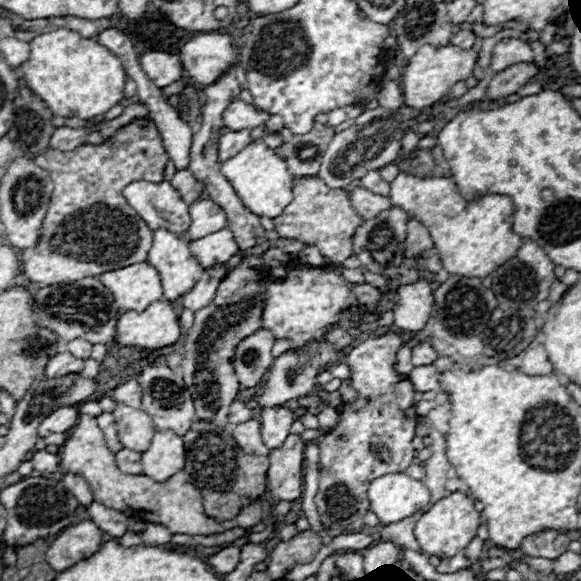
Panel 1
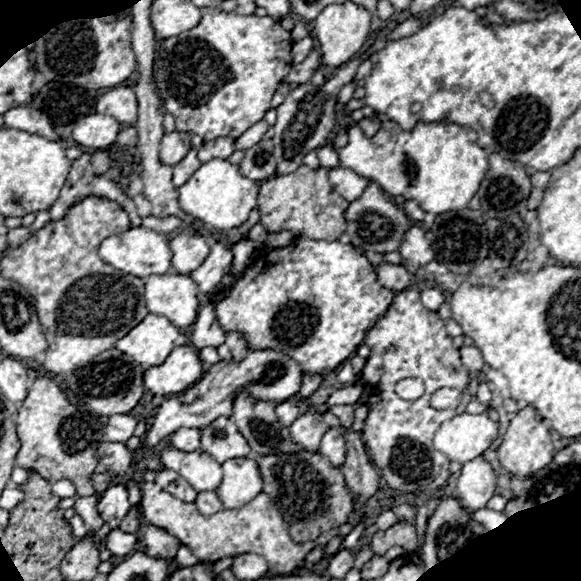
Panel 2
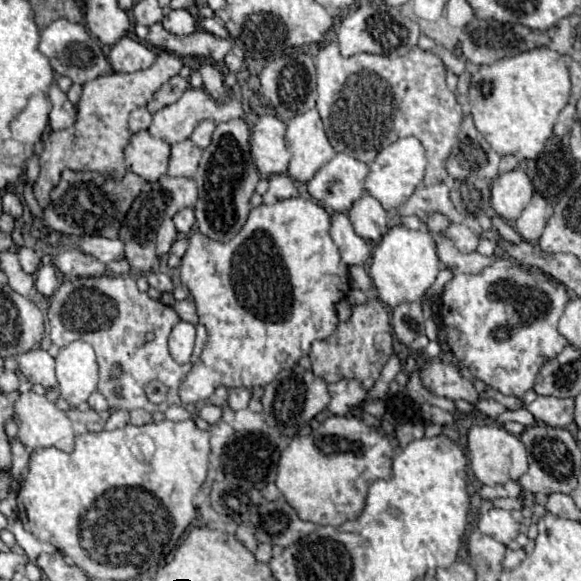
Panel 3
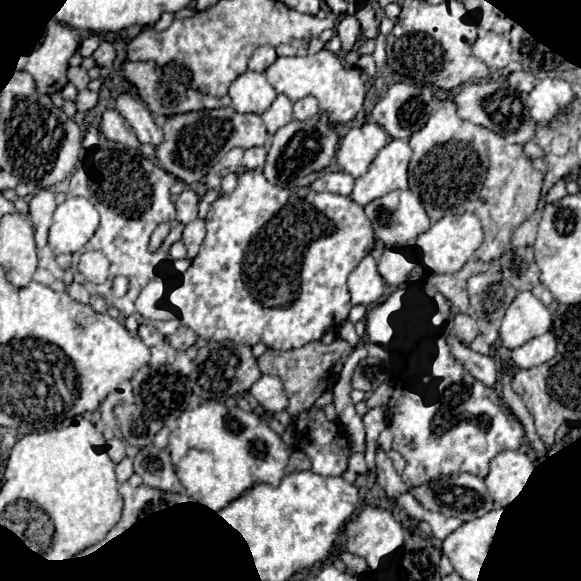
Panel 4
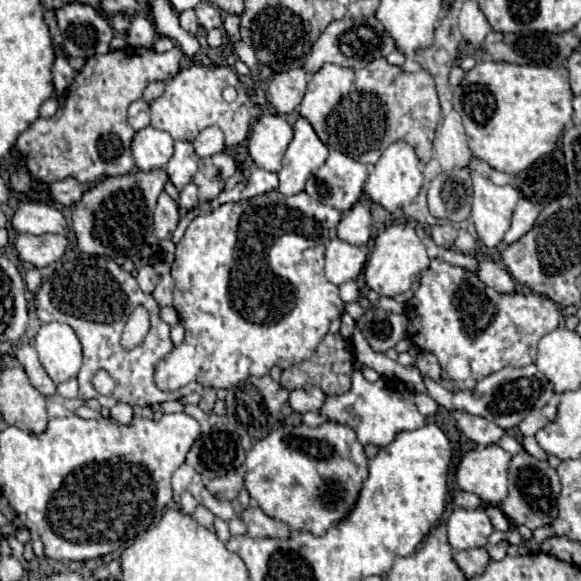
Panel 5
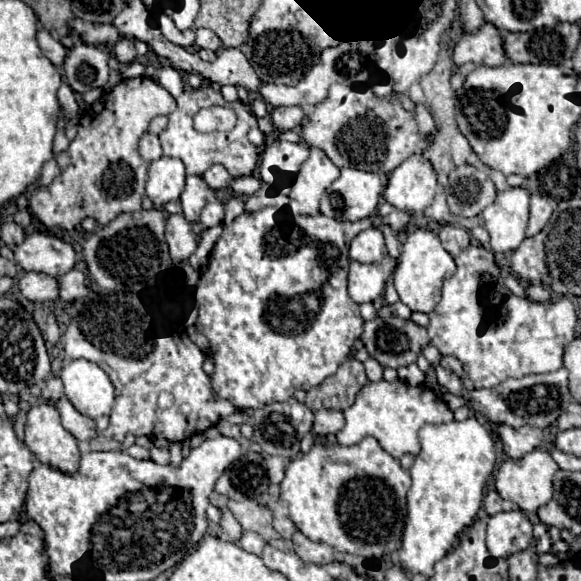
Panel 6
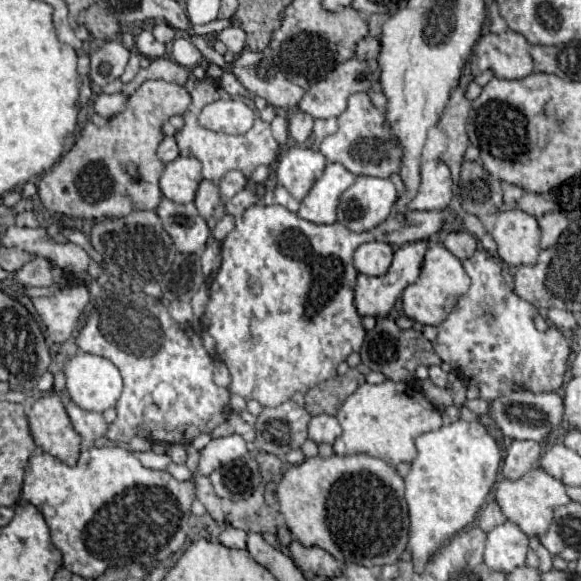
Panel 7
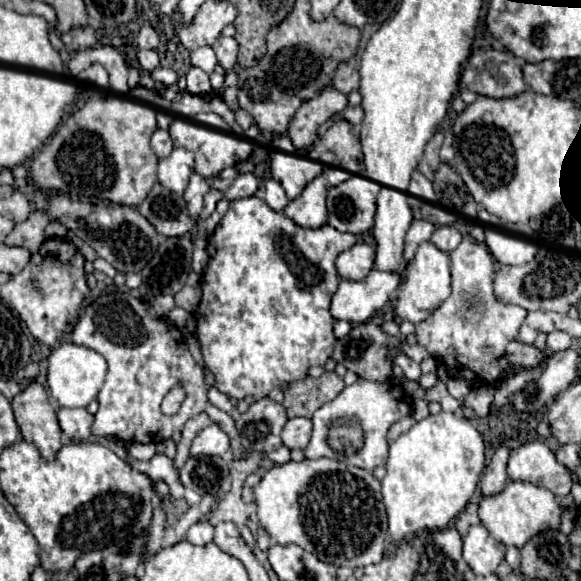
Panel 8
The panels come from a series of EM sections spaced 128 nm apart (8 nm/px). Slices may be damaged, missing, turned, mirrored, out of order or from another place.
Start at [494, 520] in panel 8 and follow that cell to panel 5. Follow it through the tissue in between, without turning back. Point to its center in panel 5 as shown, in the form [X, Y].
[486, 472]

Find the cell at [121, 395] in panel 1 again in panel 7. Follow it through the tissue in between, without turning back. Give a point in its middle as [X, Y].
[234, 181]

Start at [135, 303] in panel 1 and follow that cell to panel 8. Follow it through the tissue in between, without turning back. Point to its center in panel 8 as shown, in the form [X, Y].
[310, 212]

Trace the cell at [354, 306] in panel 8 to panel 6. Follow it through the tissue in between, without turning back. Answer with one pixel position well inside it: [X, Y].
[367, 281]

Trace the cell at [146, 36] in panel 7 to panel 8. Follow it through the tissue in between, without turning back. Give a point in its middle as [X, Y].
[148, 59]

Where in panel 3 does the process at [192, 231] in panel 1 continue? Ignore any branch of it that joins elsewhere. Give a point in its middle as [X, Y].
[369, 219]

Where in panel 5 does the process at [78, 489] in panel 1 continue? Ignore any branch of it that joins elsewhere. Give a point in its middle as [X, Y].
[141, 33]

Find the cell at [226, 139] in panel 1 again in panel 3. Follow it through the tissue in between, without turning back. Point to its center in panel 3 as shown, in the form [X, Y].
[465, 263]

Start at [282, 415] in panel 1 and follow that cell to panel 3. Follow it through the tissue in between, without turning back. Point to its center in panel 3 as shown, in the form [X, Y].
[106, 250]

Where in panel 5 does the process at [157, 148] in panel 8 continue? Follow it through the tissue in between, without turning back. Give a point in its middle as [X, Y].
[139, 114]

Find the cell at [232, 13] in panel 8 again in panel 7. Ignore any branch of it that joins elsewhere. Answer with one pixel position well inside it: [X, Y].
[229, 3]

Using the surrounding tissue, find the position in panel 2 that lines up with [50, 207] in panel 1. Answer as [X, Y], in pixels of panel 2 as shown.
[36, 303]

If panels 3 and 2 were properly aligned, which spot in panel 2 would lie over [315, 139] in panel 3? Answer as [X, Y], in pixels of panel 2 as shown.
[148, 331]

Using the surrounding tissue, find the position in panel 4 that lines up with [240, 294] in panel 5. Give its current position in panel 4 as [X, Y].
[258, 271]

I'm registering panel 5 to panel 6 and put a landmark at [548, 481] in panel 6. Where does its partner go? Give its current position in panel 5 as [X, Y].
[515, 483]

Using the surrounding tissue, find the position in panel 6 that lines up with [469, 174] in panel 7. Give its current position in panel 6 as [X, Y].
[457, 164]

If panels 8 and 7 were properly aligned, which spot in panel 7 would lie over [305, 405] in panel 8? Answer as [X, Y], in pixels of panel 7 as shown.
[326, 409]

